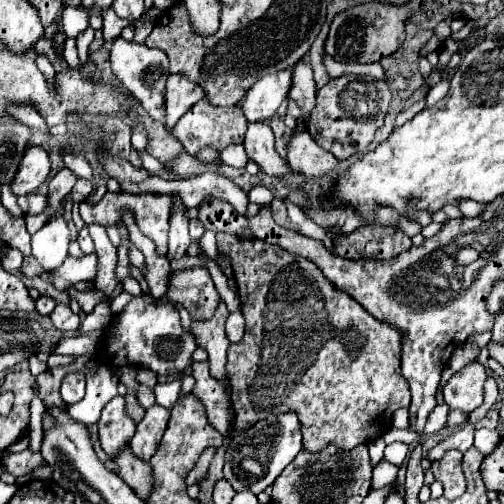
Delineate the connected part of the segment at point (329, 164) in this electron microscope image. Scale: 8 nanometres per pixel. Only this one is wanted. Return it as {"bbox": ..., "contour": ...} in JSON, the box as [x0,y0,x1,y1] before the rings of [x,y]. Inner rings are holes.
{"bbox":[286,127,336,177],"contour":[[[296,127],[288,145],[286,145],[286,161],[296,173],[304,173],[306,177],[322,177],[336,167],[336,157],[316,145],[306,129]]]}

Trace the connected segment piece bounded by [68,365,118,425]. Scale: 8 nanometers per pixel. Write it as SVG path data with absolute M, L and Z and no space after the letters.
M98 365L86 375L86 395L80 403L68 407L70 417L84 423L94 425L100 419L102 407L118 395L118 371L110 369L110 365Z

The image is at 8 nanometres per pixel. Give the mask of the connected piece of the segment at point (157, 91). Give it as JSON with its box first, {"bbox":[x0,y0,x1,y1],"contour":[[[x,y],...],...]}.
{"bbox":[110,37,168,123],"contour":[[[122,37],[114,39],[110,49],[110,63],[112,73],[118,77],[118,81],[128,89],[140,105],[148,111],[148,115],[160,123],[164,123],[164,85],[168,79],[168,57],[160,49],[150,49],[146,45],[138,45],[134,41],[124,41]]]}

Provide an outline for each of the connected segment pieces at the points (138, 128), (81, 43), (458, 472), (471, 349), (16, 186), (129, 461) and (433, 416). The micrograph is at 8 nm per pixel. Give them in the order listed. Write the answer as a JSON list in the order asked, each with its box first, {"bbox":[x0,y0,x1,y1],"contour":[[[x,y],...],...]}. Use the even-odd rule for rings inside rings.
[{"bbox":[132,123,148,151],"contour":[[[136,123],[136,125],[134,125],[134,131],[132,131],[132,147],[134,147],[136,151],[142,151],[142,149],[146,147],[146,143],[148,143],[146,131],[144,131],[144,127],[142,127],[140,123]]]},{"bbox":[76,27,94,63],"contour":[[[88,27],[82,35],[76,37],[78,55],[80,55],[80,61],[82,61],[82,63],[86,63],[86,59],[88,59],[88,45],[92,43],[92,39],[94,39],[94,29],[92,29],[92,27]]]},{"bbox":[432,449,466,499],"contour":[[[456,449],[446,451],[446,455],[440,461],[432,463],[432,473],[438,481],[444,485],[444,497],[456,499],[466,489],[466,479],[462,473],[462,453]]]},{"bbox":[438,343,480,389],"contour":[[[464,343],[462,347],[458,347],[454,353],[452,353],[452,359],[448,361],[448,365],[444,367],[444,373],[442,373],[442,379],[440,379],[440,385],[438,389],[443,389],[444,385],[448,383],[448,379],[458,373],[464,365],[472,363],[478,359],[478,353],[480,353],[480,347],[476,343]]]},{"bbox":[10,147,50,197],"contour":[[[28,147],[10,189],[16,197],[28,195],[48,179],[48,173],[50,173],[48,153],[42,147]]]},{"bbox":[116,447,152,501],"contour":[[[130,447],[116,457],[116,465],[120,467],[120,477],[136,491],[142,501],[146,501],[152,493],[152,467],[140,461]]]},{"bbox":[424,403,449,435],"contour":[[[446,403],[437,405],[428,416],[424,434],[430,435],[446,427],[448,413],[449,407]]]}]

